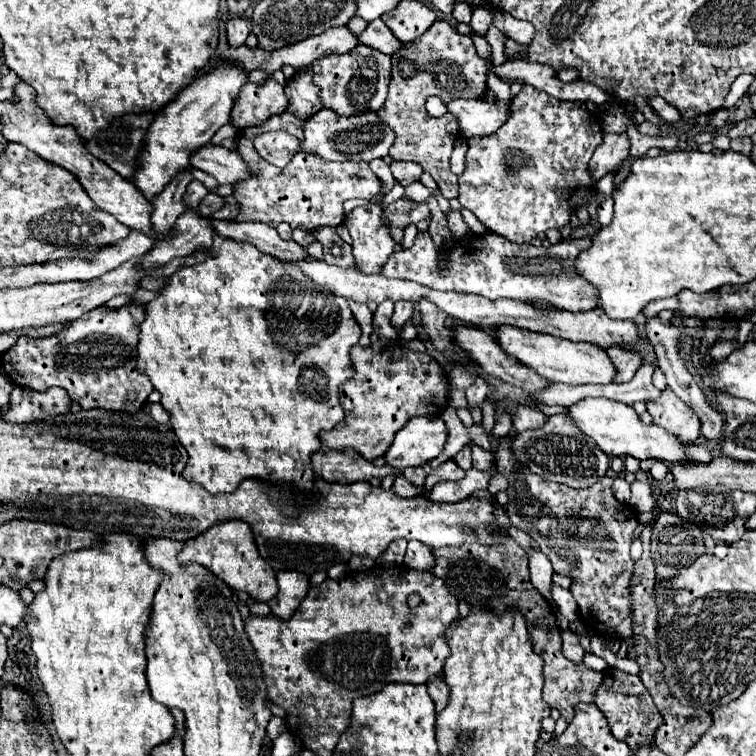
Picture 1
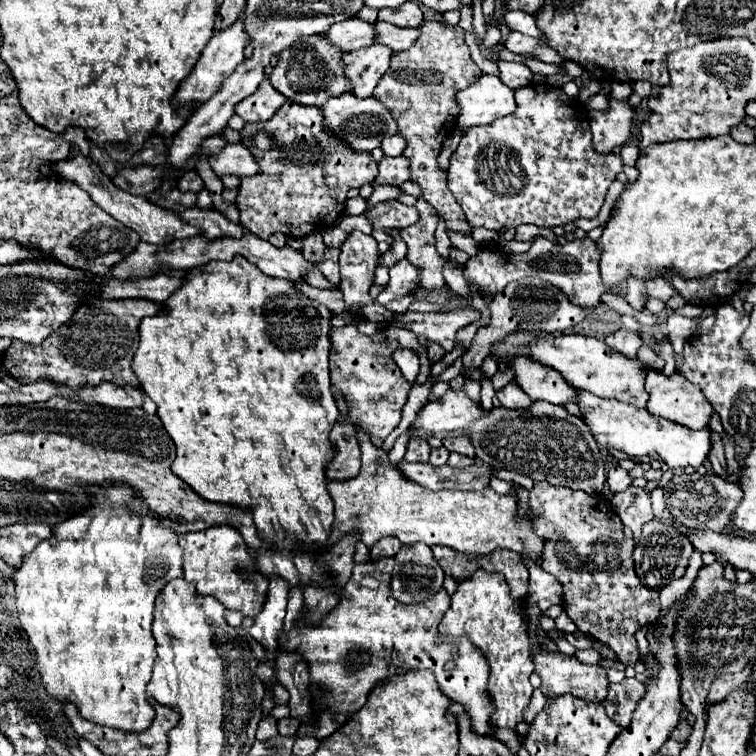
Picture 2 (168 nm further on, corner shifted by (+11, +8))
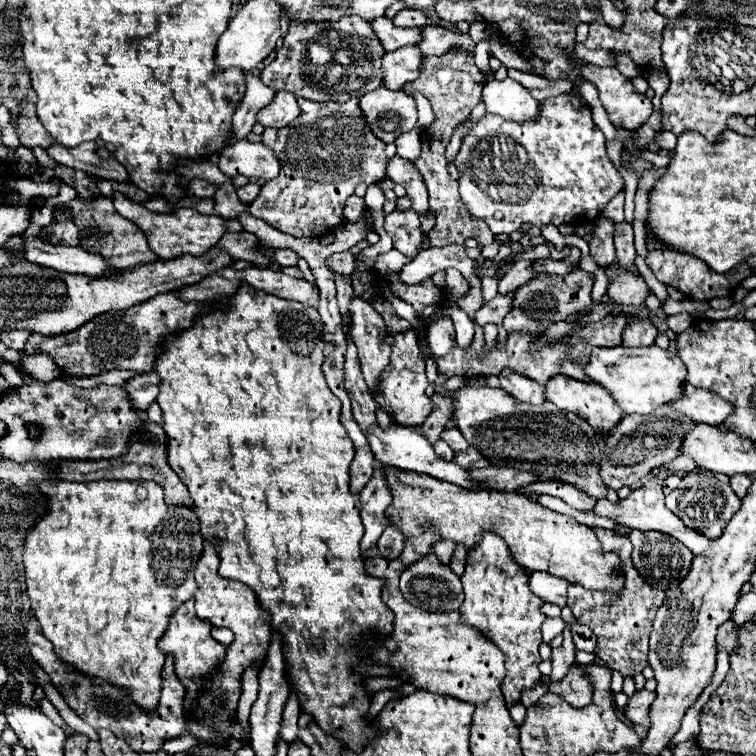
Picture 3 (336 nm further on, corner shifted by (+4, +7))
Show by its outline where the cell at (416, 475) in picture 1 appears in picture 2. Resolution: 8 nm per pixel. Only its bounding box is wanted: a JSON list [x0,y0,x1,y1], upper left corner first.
[404,439,430,463]

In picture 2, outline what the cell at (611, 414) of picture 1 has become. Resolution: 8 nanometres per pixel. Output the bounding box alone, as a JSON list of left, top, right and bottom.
[576,389,710,469]

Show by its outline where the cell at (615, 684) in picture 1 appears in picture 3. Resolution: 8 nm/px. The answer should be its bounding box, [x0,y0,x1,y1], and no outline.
[627,690,655,728]

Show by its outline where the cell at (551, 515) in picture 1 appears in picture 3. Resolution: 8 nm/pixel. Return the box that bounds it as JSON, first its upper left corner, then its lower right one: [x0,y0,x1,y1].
[567,528,665,678]

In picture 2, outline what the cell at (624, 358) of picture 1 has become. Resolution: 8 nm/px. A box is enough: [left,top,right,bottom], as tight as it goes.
[604,329,642,359]

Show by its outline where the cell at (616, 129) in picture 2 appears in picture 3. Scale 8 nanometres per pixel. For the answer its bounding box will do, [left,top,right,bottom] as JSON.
[583,64,653,130]

